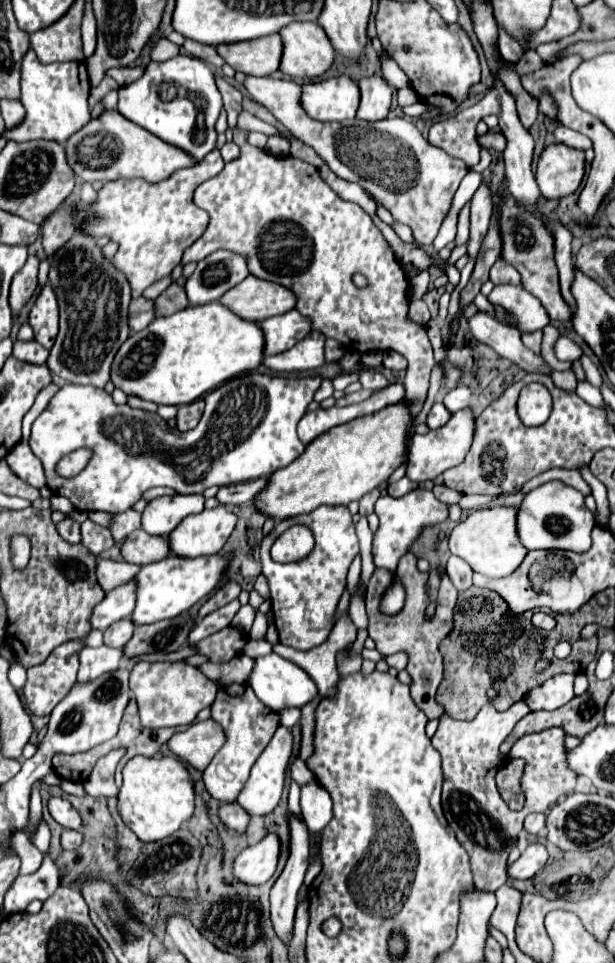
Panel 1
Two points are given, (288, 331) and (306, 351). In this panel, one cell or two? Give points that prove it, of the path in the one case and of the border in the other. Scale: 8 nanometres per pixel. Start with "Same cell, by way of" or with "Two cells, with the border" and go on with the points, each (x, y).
Two cells, with the border (265, 356), (285, 353), (288, 349), (292, 349), (292, 347), (299, 344), (300, 341), (303, 341), (304, 337), (307, 337), (308, 333), (312, 330)

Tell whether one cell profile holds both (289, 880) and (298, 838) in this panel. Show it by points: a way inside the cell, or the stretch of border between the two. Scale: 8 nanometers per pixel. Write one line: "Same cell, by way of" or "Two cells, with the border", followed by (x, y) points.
Same cell, by way of (297, 860)

